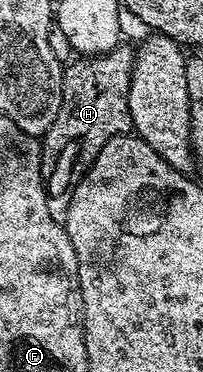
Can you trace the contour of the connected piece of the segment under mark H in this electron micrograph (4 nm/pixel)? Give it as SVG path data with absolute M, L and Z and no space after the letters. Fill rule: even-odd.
M120 44L104 54L79 56L64 65L61 108L57 112L57 120L53 120L41 138L49 216L53 216L57 223L66 223L71 191L97 152L105 148L113 136L132 133L129 84L135 56L134 49Z

